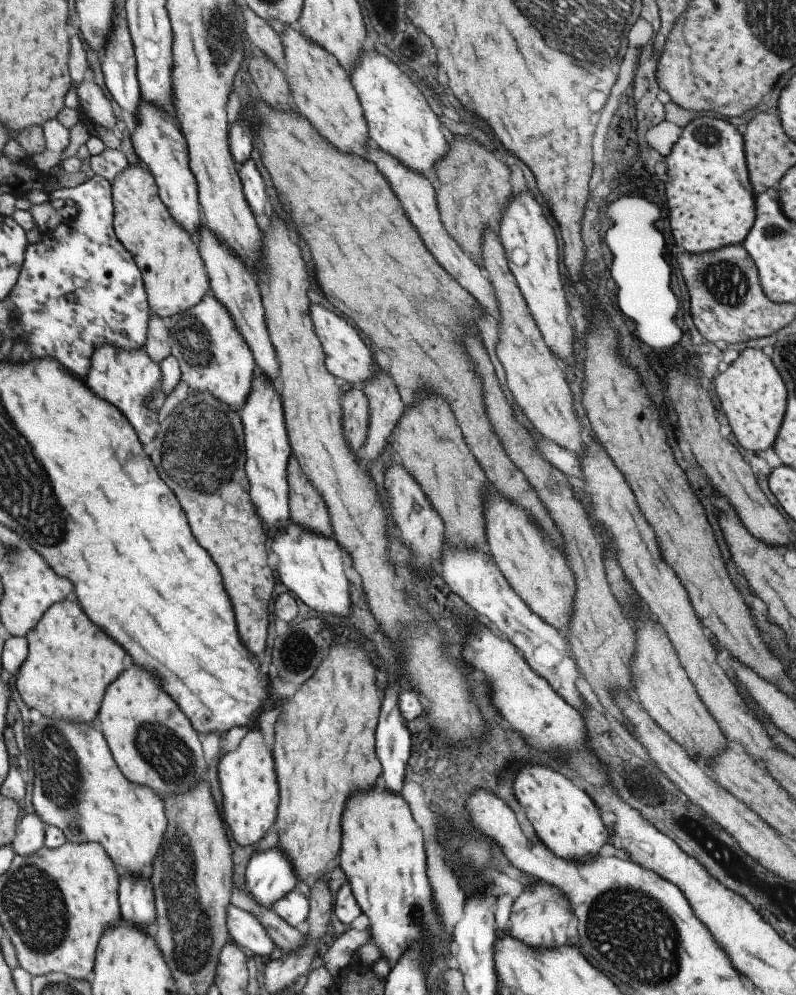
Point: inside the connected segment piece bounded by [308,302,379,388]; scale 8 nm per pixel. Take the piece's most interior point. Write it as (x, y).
(347, 357)

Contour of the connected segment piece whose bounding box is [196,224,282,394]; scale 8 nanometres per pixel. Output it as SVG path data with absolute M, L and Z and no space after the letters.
M204 224L198 228L196 241L204 268L206 268L206 274L208 274L208 280L210 280L210 293L232 316L236 330L240 332L240 336L252 350L258 372L262 376L266 376L270 382L274 382L274 388L278 390L278 394L281 394L280 364L278 364L278 356L276 356L276 350L274 350L273 342L268 334L263 302L260 300L260 290L258 290L256 282L252 280L254 276L250 276L250 270L246 266L242 266L244 262L240 262L240 258L232 250L228 250Z

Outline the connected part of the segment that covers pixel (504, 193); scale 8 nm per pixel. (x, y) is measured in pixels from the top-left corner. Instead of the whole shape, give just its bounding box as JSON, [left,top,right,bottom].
[434,135,512,267]

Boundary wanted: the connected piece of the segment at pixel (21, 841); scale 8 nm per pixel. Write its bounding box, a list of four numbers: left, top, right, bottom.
[12,813,45,856]

